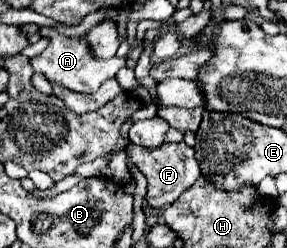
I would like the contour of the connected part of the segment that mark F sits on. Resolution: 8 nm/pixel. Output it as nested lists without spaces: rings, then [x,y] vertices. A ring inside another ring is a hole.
[[[164,143],[156,149],[146,149],[138,145],[128,145],[128,161],[132,161],[148,179],[148,193],[146,201],[154,209],[166,209],[170,207],[186,189],[190,189],[200,179],[200,167],[194,157],[194,149],[190,145],[182,143]]]

